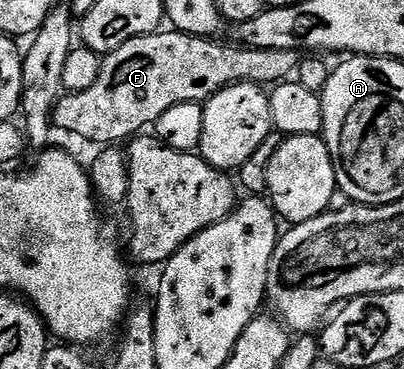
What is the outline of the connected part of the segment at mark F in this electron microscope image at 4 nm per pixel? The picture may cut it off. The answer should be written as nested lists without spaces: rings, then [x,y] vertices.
[[[162,29],[126,41],[124,45],[120,45],[119,49],[103,58],[100,75],[91,89],[69,92],[58,100],[51,115],[53,126],[57,130],[58,128],[64,129],[86,141],[98,143],[97,145],[122,143],[153,126],[154,122],[172,105],[205,102],[220,89],[232,83],[274,85],[283,82],[297,70],[300,62],[300,55],[297,51],[256,50],[244,45],[230,48],[218,42],[220,41],[184,34],[182,31],[173,29]]]

